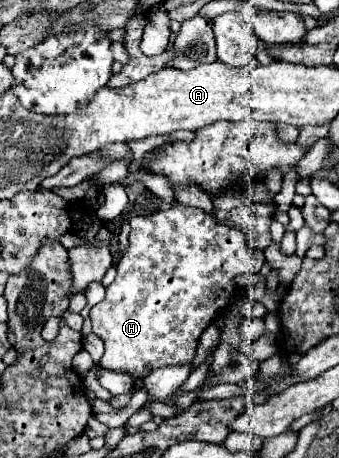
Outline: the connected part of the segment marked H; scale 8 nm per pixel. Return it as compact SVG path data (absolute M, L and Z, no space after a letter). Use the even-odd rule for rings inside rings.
M173 200L171 208L169 210L157 210L157 212L151 212L151 214L143 214L143 216L133 216L131 220L131 234L129 234L129 246L127 250L123 252L119 264L117 264L117 278L111 286L107 286L107 294L105 294L105 300L95 304L91 308L91 322L93 322L93 332L103 340L105 344L105 354L101 358L101 366L103 368L111 368L111 370L117 370L117 372L131 372L131 376L135 378L145 378L149 376L153 370L157 368L163 368L163 366L185 366L193 360L195 356L195 350L197 350L197 342L199 342L199 336L203 334L203 330L211 324L213 318L217 318L223 310L209 310L209 304L213 302L229 302L233 300L233 294L235 294L235 278L237 276L243 276L243 274L257 274L265 262L265 256L263 256L263 250L251 250L249 244L247 244L247 234L245 232L239 232L239 228L229 228L225 224L219 224L215 220L215 216L211 212L205 212L201 208L193 208L193 206L185 206L177 200Z

